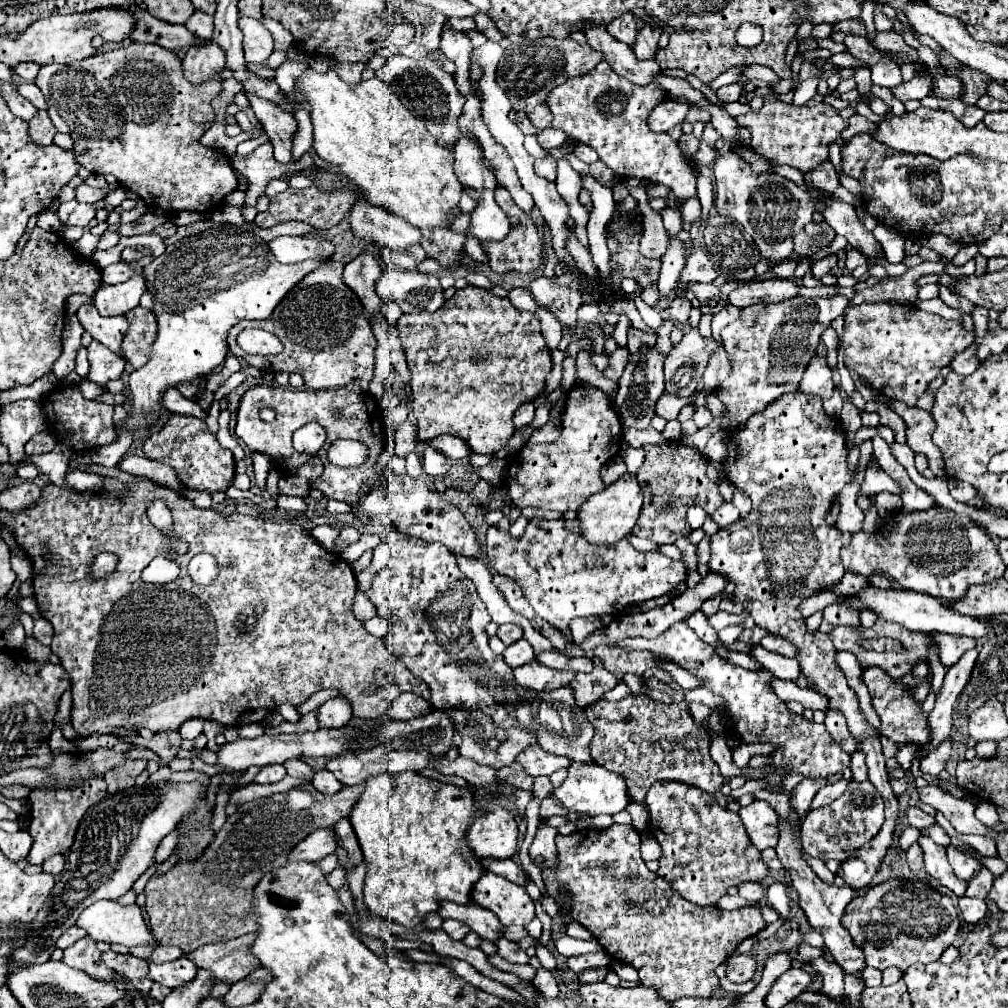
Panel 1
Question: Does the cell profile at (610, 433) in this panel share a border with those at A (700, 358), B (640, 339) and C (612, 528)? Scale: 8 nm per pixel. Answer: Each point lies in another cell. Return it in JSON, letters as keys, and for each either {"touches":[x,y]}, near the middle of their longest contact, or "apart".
{"A":"apart","B":"apart","C":{"touches":[592,495]}}

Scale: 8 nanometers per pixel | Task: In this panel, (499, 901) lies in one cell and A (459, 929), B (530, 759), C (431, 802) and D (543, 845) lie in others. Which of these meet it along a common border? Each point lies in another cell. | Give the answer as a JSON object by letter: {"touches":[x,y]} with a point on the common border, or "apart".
{"A":"apart","B":"apart","C":{"touches":[473,884]},"D":"apart"}

